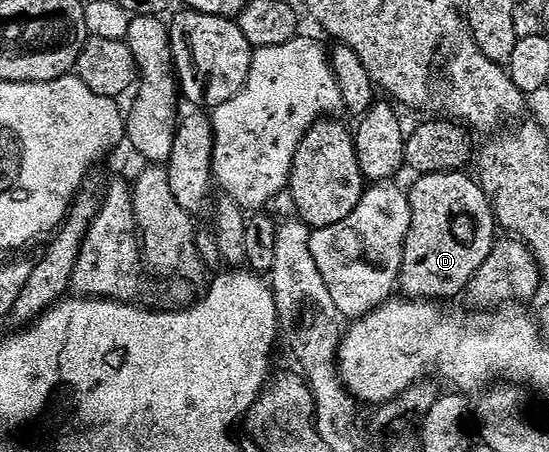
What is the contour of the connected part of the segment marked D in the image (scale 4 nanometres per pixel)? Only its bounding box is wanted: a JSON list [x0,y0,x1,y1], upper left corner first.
[397,169,497,300]

